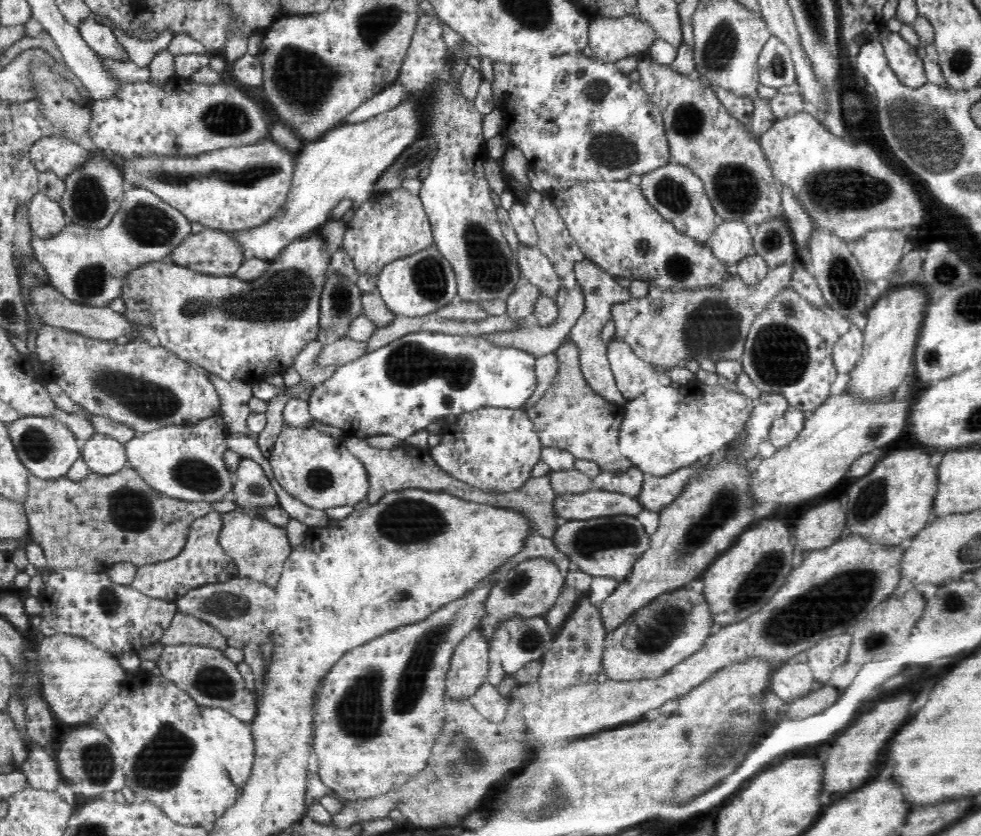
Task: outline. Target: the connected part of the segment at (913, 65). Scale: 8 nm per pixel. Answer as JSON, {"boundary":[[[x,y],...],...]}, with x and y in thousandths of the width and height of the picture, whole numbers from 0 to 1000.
{"boundary":[[[902,36],[900,41],[892,39],[887,47],[899,51],[907,81],[922,103],[934,108],[946,99],[940,69],[934,63],[935,56],[928,54],[916,39]]]}

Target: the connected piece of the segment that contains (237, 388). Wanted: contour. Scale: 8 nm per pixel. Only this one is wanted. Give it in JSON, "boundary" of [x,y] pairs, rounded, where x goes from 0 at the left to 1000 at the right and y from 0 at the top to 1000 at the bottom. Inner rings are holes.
{"boundary":[[[212,445],[211,450],[219,462],[225,476],[225,495],[234,518],[247,518],[249,522],[263,525],[263,520],[253,513],[252,500],[255,495],[253,478],[257,476],[257,463],[244,455],[231,456],[224,450]],[[262,522],[262,523],[260,523]]]}

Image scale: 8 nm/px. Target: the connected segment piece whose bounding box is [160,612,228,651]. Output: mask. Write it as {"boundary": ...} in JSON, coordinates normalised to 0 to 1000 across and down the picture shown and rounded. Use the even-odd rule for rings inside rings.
{"boundary":[[[181,732],[175,745],[167,755],[163,769],[167,773],[177,770],[206,772],[225,779],[232,775],[230,762],[220,750],[196,737]]]}

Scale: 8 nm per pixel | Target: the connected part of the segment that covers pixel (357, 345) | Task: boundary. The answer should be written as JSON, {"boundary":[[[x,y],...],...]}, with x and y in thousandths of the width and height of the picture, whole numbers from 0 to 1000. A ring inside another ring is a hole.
{"boundary":[[[349,404],[340,409],[332,409],[328,414],[326,426],[322,428],[324,437],[351,438],[355,433],[361,433],[363,428],[369,428],[373,423],[374,408],[367,409],[359,404]]]}

